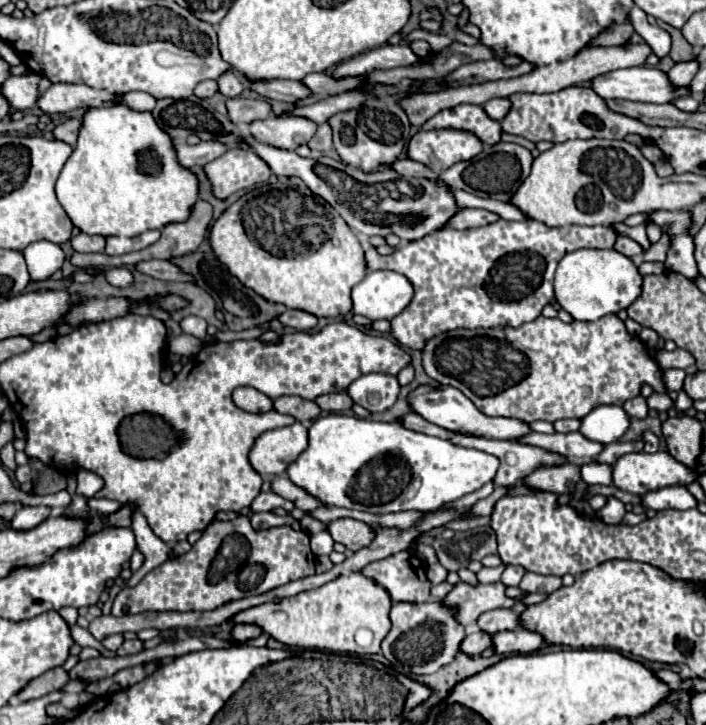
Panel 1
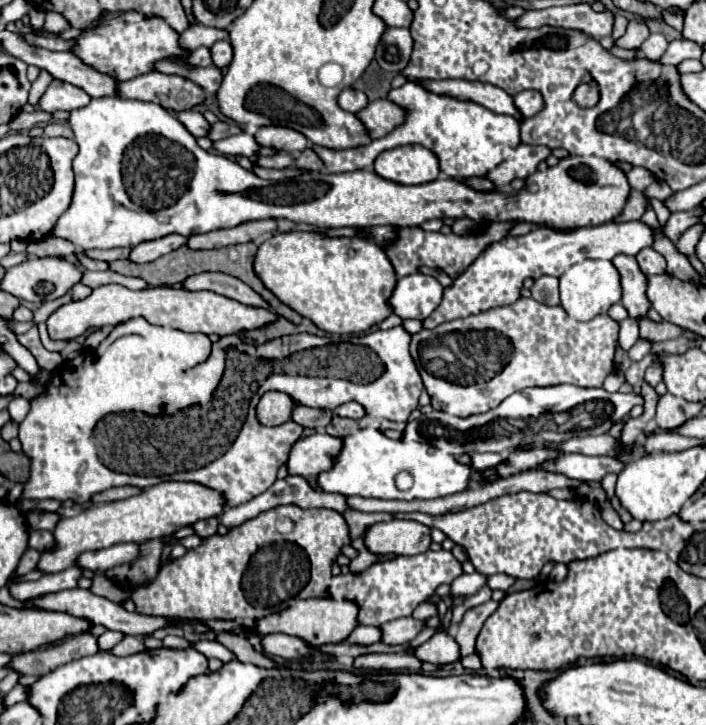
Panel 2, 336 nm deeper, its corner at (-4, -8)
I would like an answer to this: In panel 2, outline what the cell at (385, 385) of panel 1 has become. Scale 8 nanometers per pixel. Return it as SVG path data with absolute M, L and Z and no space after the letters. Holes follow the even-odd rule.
M346 402L346 404L338 406L334 412L336 412L338 416L356 418L356 420L360 420L360 418L364 418L364 416L366 416L366 410L364 410L364 406L362 406L362 404L358 404L358 402Z

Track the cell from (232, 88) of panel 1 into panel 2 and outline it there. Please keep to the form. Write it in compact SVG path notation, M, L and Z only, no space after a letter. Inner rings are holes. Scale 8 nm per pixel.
M220 40L220 42L216 42L216 44L210 48L210 54L212 54L214 66L222 70L222 68L226 68L226 66L230 64L230 60L232 60L232 46L230 46L228 42Z

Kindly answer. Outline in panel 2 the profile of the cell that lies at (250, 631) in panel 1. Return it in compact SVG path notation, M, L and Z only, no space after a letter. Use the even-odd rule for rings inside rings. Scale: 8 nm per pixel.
M268 634L262 638L262 648L270 656L280 656L284 660L296 660L302 656L308 656L310 652L316 652L306 646L304 640L296 636L284 636L284 634Z

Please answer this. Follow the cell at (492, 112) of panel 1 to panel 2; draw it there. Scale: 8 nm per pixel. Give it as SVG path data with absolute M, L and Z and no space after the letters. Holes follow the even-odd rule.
M524 90L520 94L514 96L514 106L518 108L518 112L522 114L522 118L530 118L534 114L538 114L544 106L540 92L536 90Z

